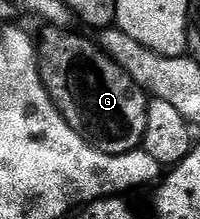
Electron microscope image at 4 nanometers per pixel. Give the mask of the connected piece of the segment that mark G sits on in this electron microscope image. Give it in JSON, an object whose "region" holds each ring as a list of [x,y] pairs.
{"region":[[[45,26],[41,39],[35,42],[37,50],[37,67],[41,73],[43,84],[57,105],[57,111],[67,120],[67,124],[90,146],[102,150],[104,154],[132,154],[142,145],[147,126],[147,108],[150,95],[127,76],[115,60],[111,60],[96,41],[76,34],[73,28],[64,26]]]}

